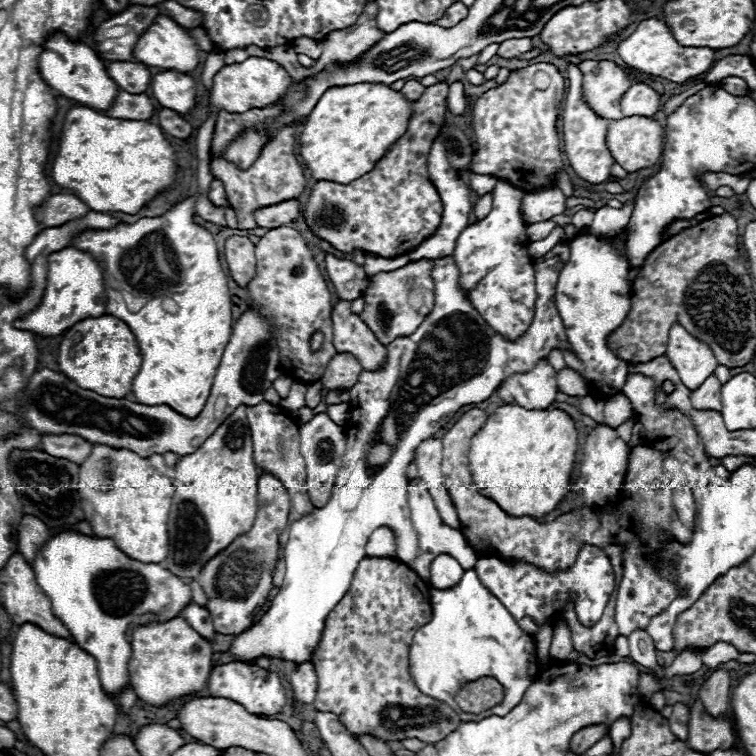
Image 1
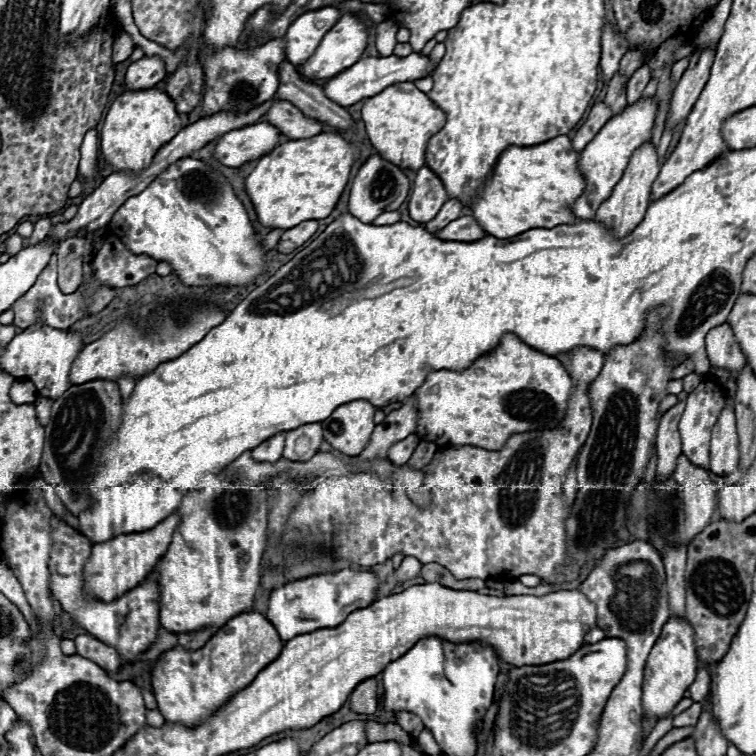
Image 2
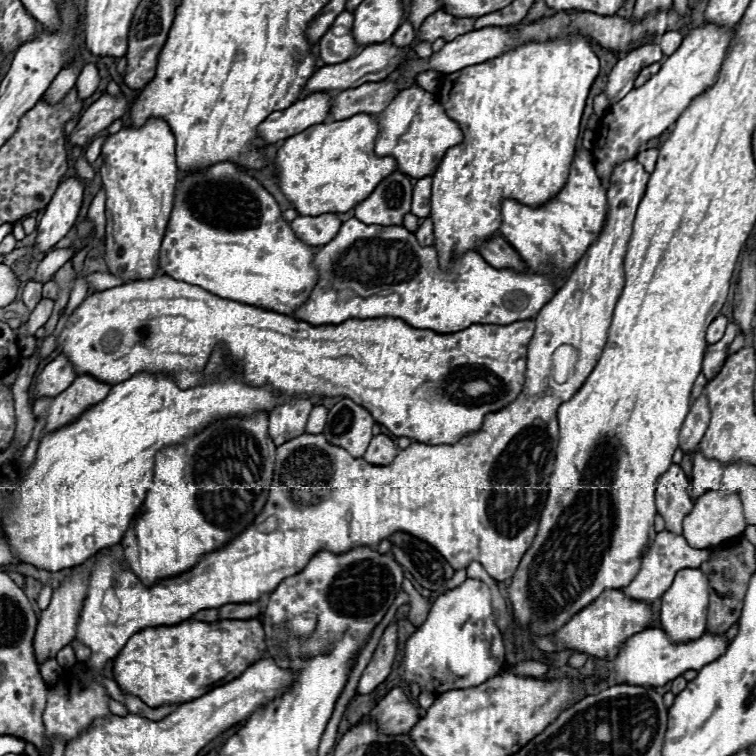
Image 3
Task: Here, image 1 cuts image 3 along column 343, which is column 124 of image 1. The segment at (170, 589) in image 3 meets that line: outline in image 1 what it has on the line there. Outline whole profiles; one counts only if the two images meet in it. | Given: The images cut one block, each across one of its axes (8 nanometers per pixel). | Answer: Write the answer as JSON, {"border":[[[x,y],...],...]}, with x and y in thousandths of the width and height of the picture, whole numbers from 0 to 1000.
{"border":[[[122,587],[119,603],[103,614],[103,646],[114,690],[132,712],[148,712],[167,735],[198,746],[214,743],[222,725],[222,675],[230,656],[225,632],[212,630],[196,606],[172,595]]]}

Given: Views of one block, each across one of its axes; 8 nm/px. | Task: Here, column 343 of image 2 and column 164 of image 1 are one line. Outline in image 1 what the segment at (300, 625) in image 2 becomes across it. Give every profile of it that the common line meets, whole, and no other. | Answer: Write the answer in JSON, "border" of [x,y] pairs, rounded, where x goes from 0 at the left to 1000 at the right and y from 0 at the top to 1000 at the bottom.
{"border":[[[101,704],[74,706],[66,712],[66,717],[56,722],[42,751],[50,775],[66,791],[71,815],[77,815],[77,820],[82,820],[82,825],[93,831],[98,849],[127,870],[132,905],[143,921],[156,921],[164,910],[172,907],[169,873],[177,831],[198,823],[228,820],[249,802],[249,796],[254,796],[254,778],[243,767],[220,757],[212,746],[188,746],[183,741],[169,738],[151,720],[148,712],[119,712]]]}

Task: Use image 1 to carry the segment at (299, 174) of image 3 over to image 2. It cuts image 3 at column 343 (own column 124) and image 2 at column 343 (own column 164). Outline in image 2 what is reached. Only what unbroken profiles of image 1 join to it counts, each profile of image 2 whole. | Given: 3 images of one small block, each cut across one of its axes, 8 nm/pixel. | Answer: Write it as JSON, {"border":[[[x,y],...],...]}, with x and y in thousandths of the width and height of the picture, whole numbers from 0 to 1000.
{"border":[[[426,175],[407,185],[381,185],[370,193],[365,193],[357,204],[347,206],[339,214],[339,222],[323,238],[323,251],[336,270],[341,294],[352,302],[378,304],[378,302],[394,299],[402,291],[431,288],[442,278],[455,246],[460,243],[463,222],[466,222],[471,206],[474,206],[474,196],[468,196],[463,188],[458,188],[447,175],[434,175],[434,177]]]}

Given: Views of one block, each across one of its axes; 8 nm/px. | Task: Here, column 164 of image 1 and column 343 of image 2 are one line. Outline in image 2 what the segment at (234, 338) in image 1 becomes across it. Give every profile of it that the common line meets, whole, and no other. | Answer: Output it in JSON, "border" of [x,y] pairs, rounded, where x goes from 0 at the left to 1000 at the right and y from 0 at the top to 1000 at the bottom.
{"border":[[[481,529],[444,540],[437,553],[426,556],[429,579],[439,587],[439,593],[460,603],[474,603],[474,598],[479,598],[479,593],[484,593],[489,585],[495,569],[495,545],[497,540]]]}

